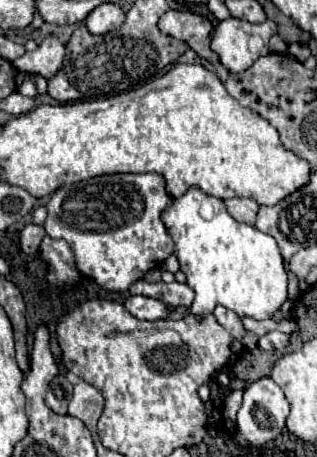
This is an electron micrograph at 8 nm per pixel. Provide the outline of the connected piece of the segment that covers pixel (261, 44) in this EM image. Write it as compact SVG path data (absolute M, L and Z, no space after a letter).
M229 18L219 22L215 28L211 50L219 56L221 64L229 72L243 72L257 58L267 54L267 42L273 34L277 34L277 24L273 20L251 24L245 20Z

